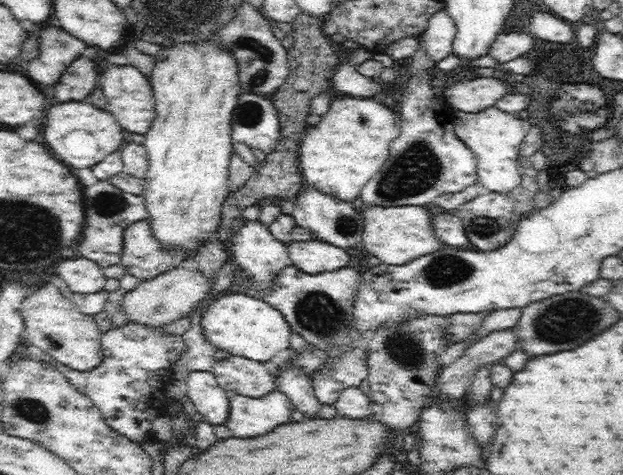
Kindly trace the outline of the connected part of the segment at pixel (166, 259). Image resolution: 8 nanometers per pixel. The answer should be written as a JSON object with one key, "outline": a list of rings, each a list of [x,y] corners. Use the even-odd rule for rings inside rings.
{"outline":[[[148,219],[131,223],[124,232],[124,244],[120,265],[139,281],[179,267],[189,253],[182,249],[166,249],[155,239],[153,226]]]}

